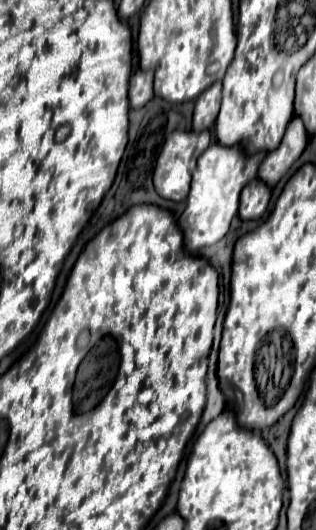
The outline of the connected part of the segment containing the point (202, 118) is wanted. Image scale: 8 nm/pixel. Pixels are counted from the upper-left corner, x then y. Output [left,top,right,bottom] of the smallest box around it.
[194,81,222,133]

